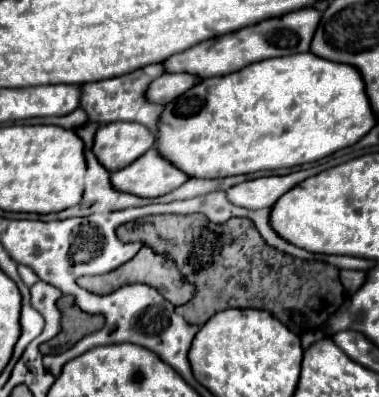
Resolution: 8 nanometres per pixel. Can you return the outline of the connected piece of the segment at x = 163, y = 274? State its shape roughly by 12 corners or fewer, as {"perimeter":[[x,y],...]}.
{"perimeter":[[143,246],[135,258],[77,284],[111,294],[127,284],[151,284],[175,306],[195,292],[175,262]]}

